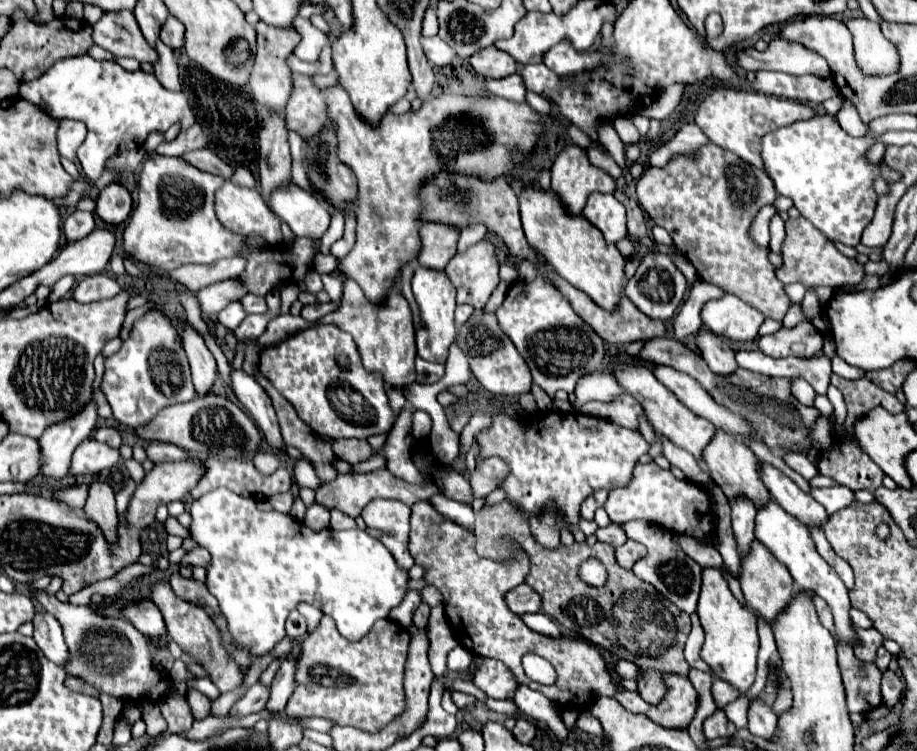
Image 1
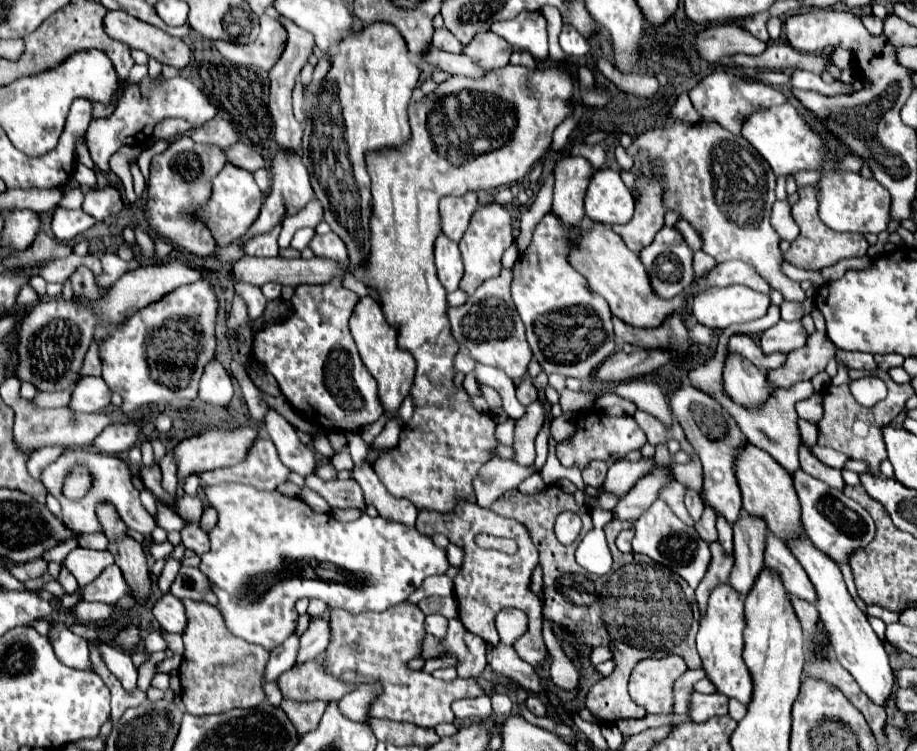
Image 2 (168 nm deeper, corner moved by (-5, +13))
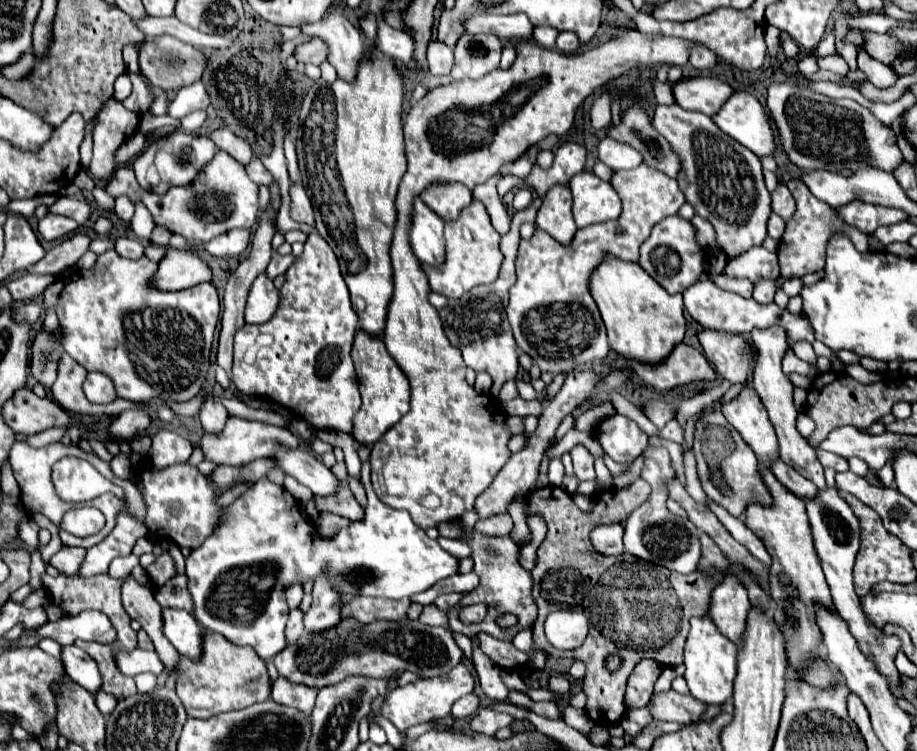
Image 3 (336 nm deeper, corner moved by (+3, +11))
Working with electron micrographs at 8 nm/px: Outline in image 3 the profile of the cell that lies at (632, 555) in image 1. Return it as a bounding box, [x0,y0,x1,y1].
[591,523,623,555]

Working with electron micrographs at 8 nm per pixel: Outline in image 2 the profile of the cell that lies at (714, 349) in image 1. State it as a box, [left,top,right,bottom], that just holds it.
[723,353,769,407]

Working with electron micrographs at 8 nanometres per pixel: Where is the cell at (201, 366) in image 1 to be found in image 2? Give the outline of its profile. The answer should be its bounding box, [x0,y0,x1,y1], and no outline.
[199,357,233,405]

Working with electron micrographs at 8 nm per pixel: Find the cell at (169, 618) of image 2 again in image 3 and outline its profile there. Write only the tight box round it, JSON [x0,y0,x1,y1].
[163,609,203,659]

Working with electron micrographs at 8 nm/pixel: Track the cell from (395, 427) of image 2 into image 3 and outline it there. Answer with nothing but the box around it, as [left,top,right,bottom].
[185,461,459,659]

